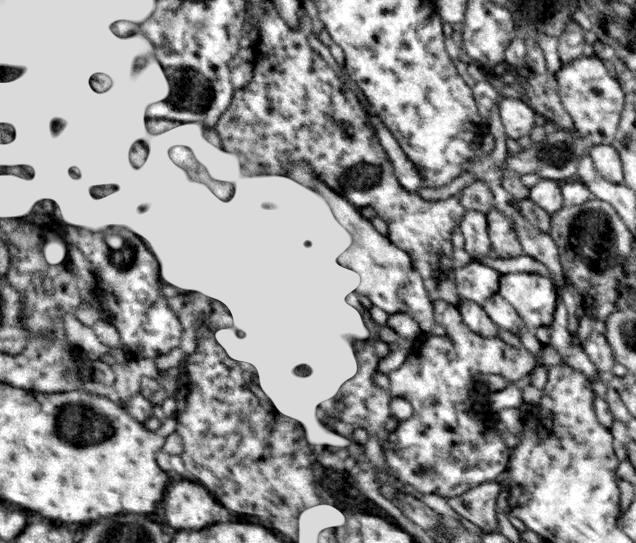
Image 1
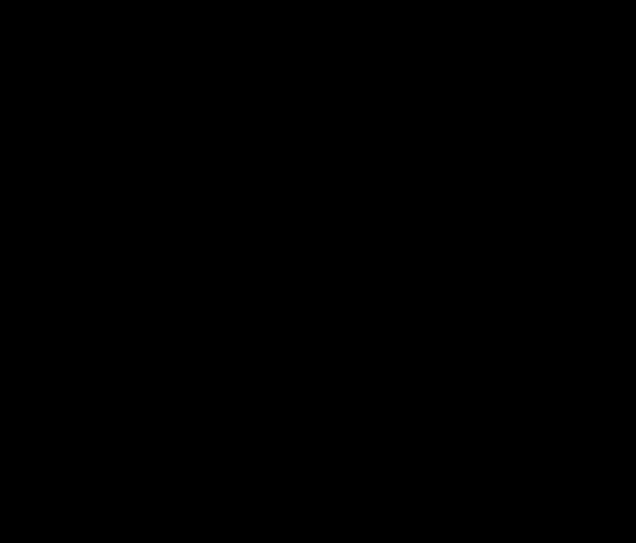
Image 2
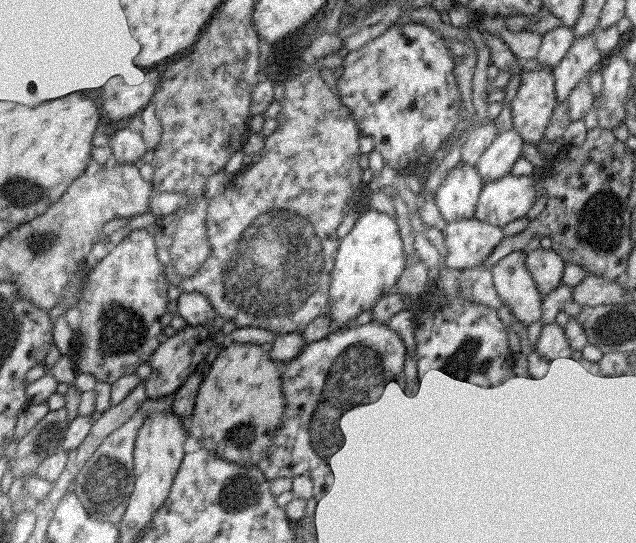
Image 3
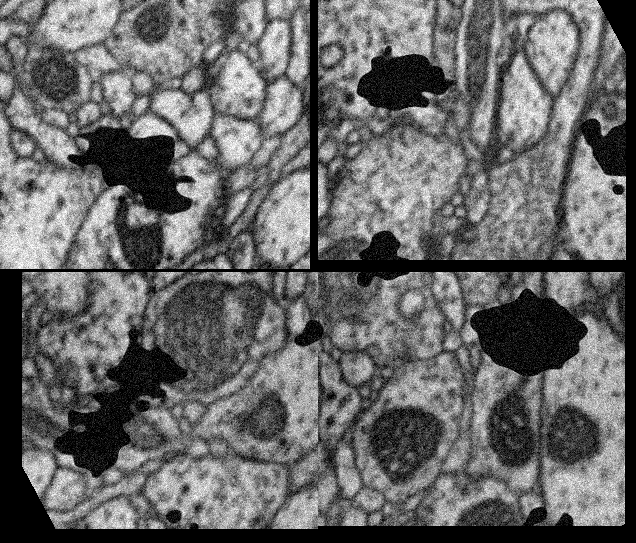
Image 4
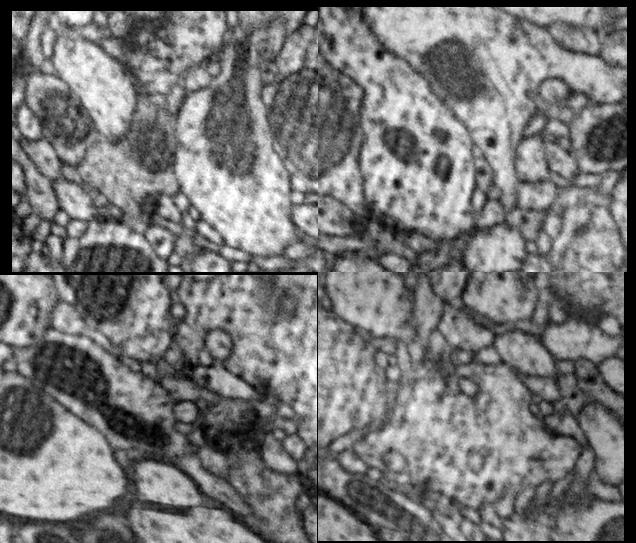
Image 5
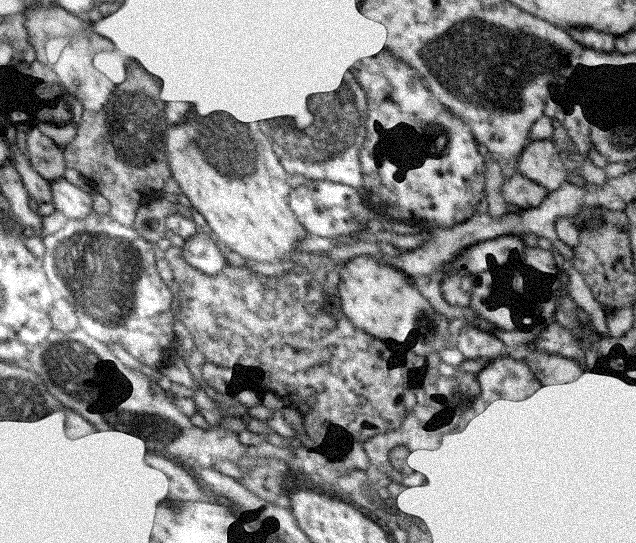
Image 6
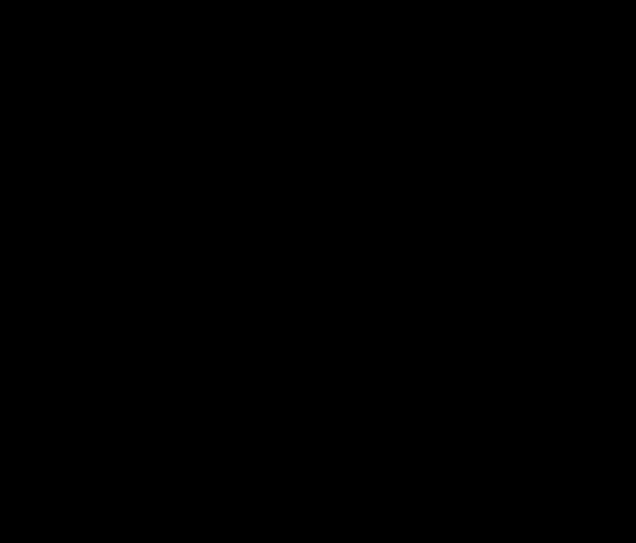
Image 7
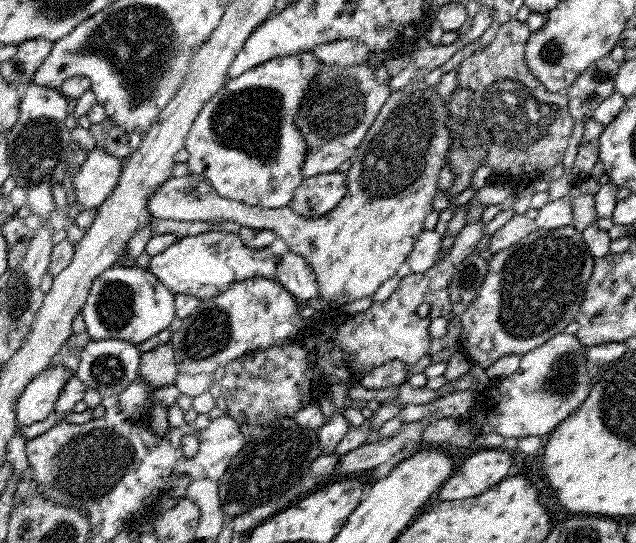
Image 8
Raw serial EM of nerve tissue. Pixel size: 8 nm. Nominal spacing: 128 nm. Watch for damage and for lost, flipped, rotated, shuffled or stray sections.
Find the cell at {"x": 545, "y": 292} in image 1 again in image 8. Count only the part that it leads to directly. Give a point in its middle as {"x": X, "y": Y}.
{"x": 127, "y": 303}

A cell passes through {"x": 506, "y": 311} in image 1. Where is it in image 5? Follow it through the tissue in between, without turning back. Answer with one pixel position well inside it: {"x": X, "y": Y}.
{"x": 522, "y": 351}

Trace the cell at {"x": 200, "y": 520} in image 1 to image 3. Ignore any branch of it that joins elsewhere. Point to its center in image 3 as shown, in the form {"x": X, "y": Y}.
{"x": 122, "y": 93}

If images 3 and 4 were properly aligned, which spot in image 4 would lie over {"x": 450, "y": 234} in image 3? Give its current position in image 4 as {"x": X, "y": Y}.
{"x": 247, "y": 146}

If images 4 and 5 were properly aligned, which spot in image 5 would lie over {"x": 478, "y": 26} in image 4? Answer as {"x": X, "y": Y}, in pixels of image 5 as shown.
{"x": 431, "y": 530}

